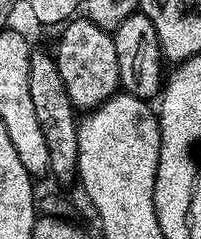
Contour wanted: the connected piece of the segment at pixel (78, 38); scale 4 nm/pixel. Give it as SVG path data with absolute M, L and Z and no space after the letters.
M86 18L68 20L60 32L63 33L59 36L59 45L53 48L53 55L61 82L65 82L65 90L69 90L69 98L76 109L96 108L102 100L120 91L117 49L112 33L101 30L101 26Z

